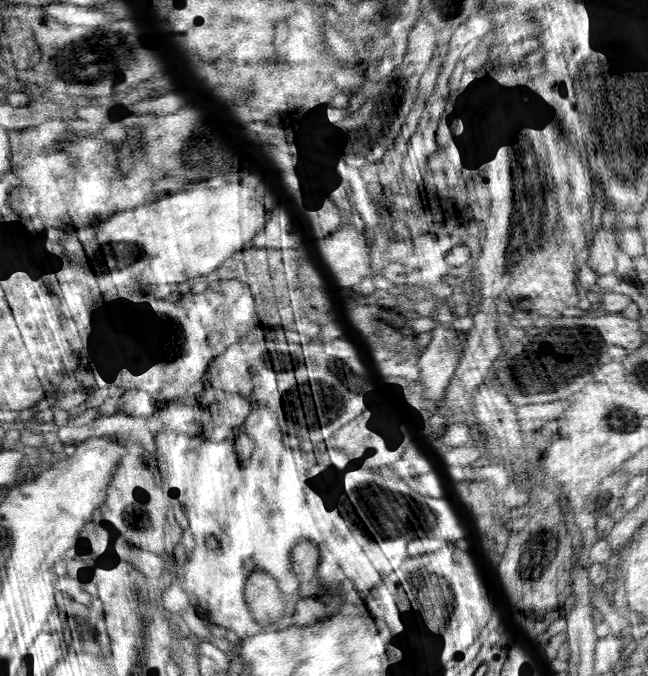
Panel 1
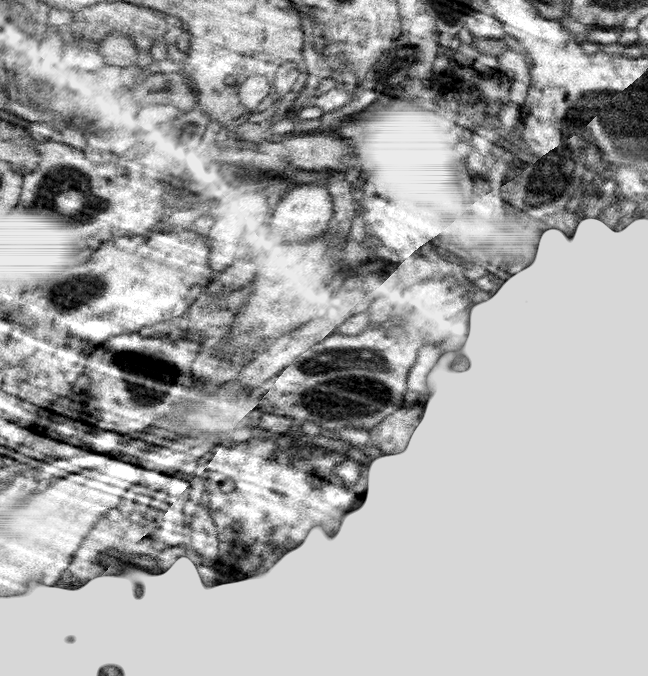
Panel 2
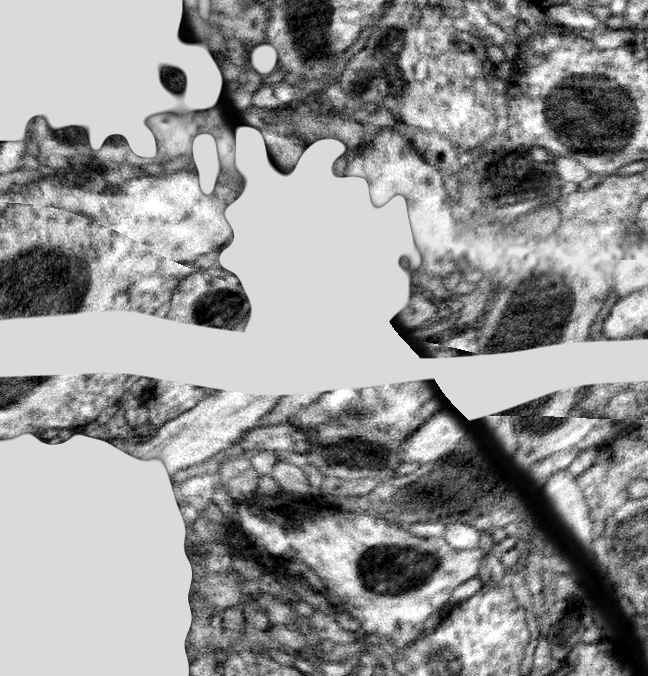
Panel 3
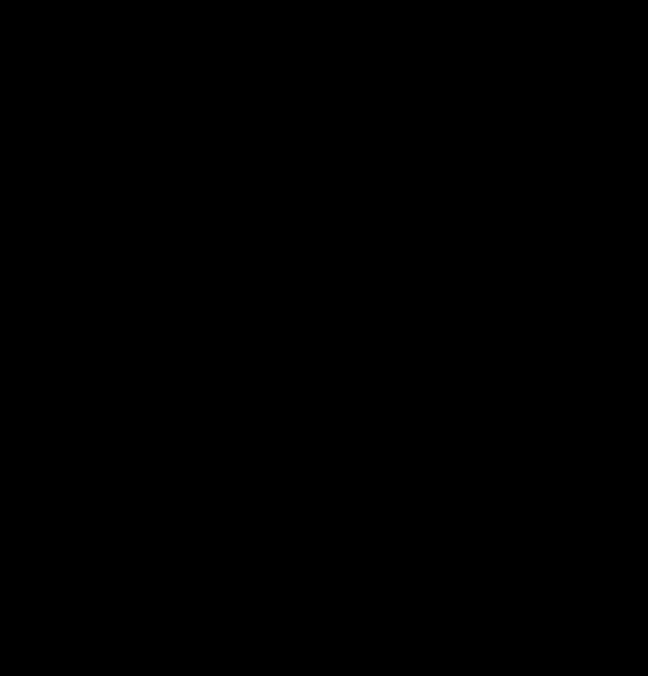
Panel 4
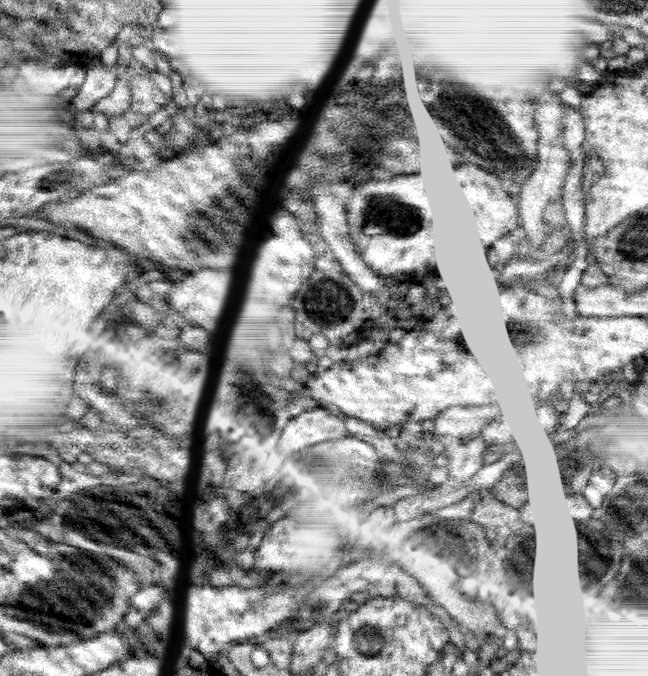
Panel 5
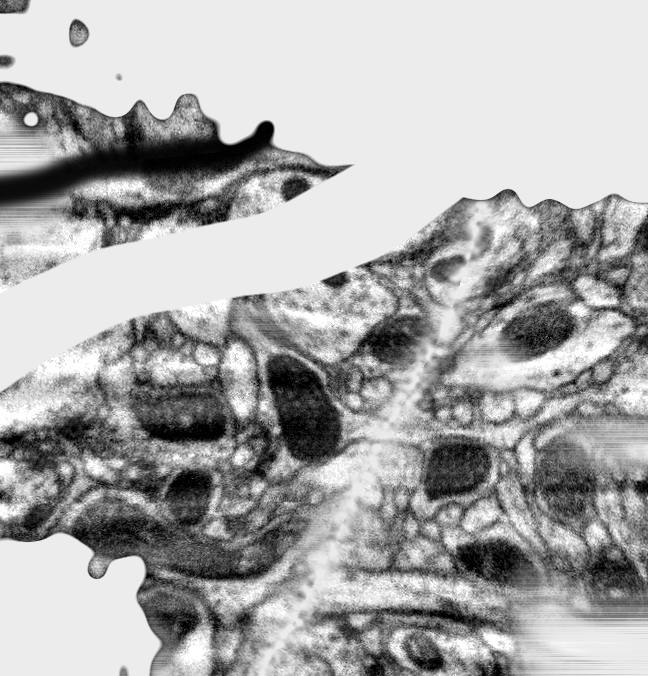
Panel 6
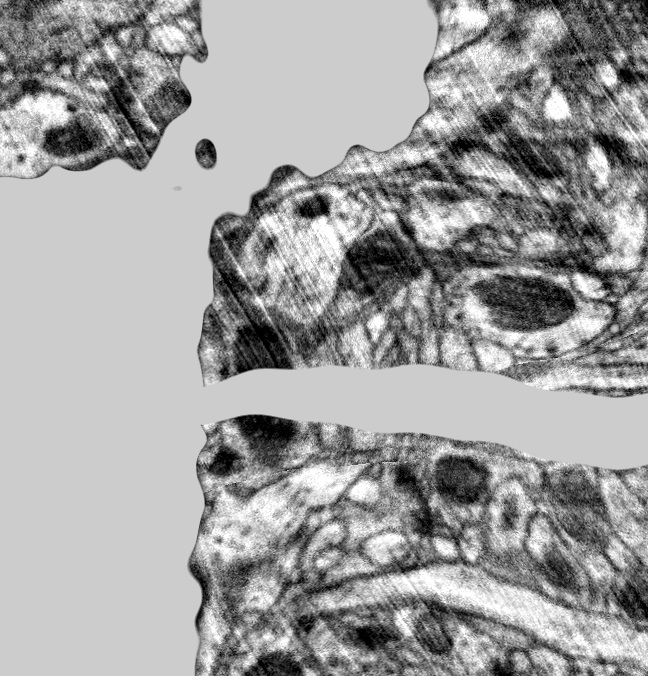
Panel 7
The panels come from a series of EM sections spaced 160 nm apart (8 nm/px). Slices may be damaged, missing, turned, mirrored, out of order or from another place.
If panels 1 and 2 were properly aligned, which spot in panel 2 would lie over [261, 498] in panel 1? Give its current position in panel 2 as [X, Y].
[291, 482]

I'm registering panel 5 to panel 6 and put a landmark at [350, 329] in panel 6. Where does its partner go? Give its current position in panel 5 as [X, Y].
[281, 294]

